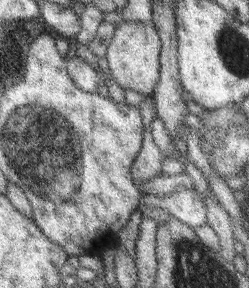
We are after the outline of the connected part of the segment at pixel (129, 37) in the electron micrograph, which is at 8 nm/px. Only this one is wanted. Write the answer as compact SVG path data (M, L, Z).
M151 21L116 23L104 57L110 78L120 88L142 95L151 95L156 86L159 65L159 36Z

